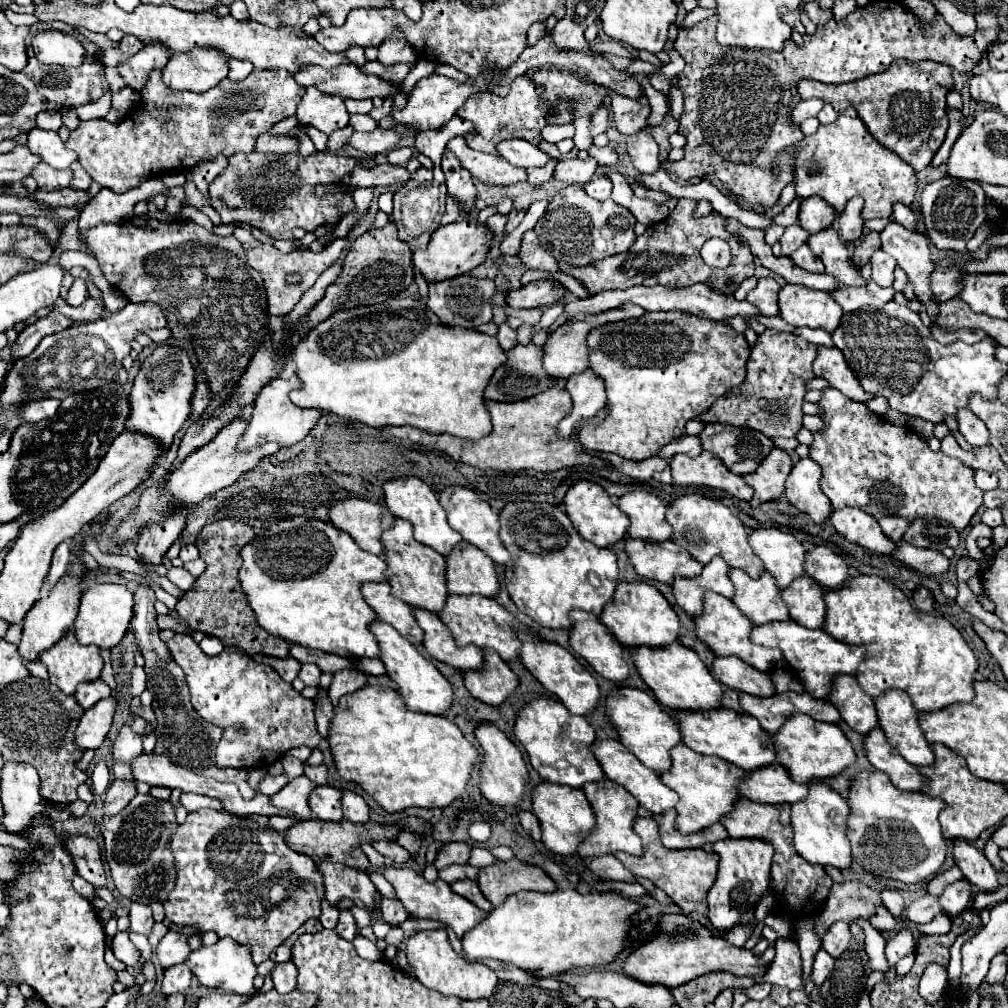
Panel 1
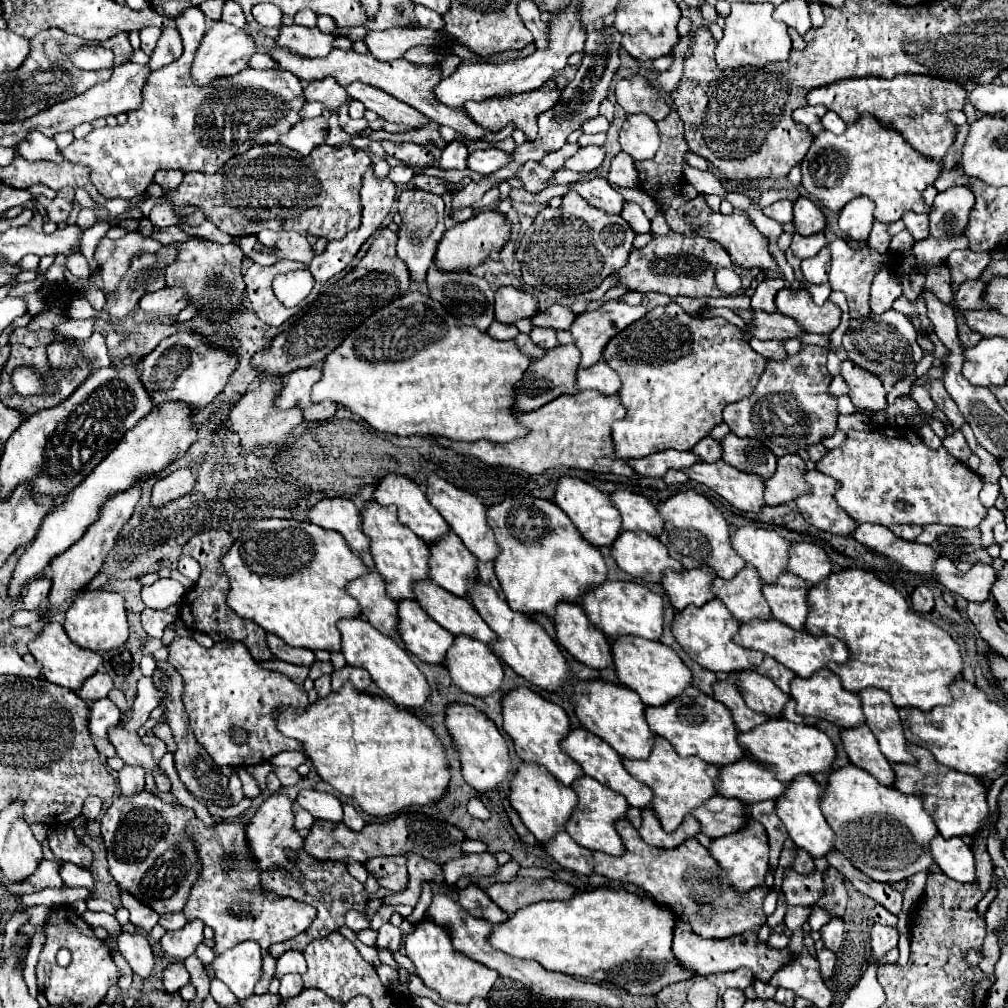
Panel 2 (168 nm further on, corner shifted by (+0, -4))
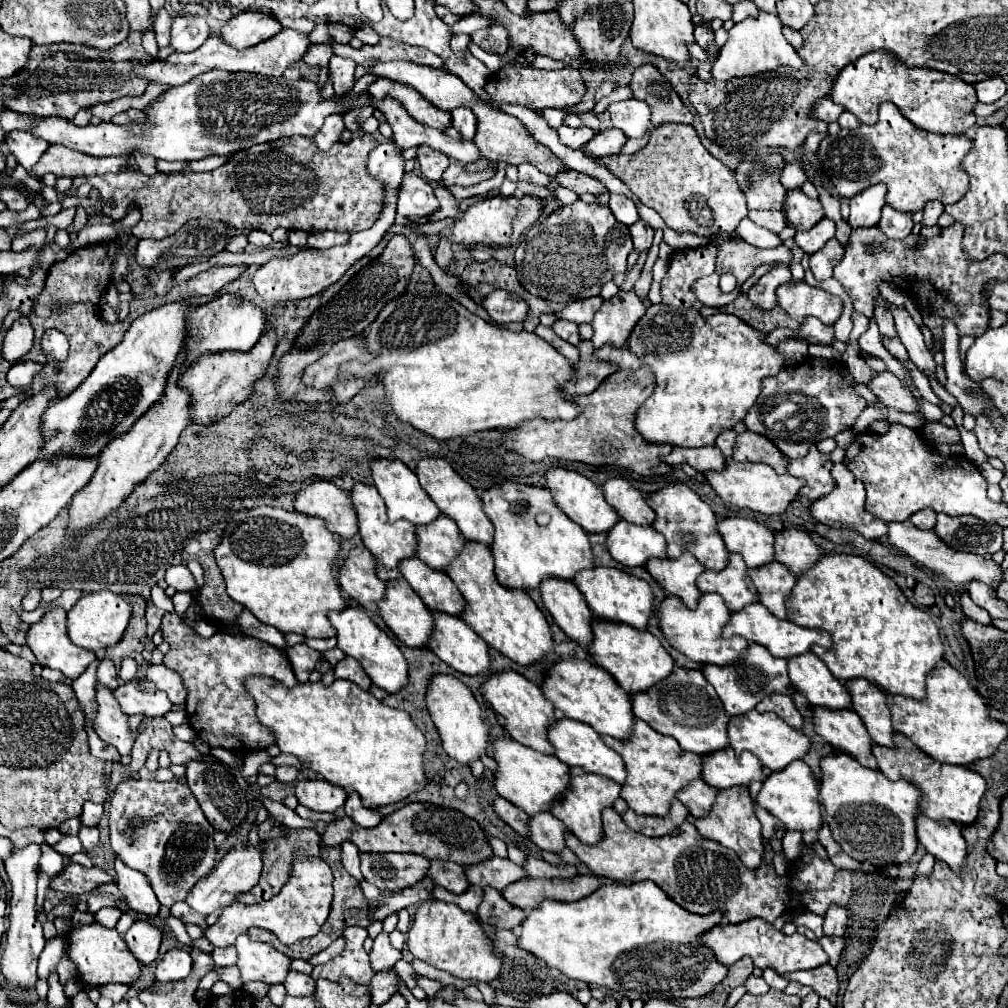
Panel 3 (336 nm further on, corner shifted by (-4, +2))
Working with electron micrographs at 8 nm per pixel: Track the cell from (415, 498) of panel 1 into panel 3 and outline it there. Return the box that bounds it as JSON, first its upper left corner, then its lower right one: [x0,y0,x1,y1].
[371,459,441,525]

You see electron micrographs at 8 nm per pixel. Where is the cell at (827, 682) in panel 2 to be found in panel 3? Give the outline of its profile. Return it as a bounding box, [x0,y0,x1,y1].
[789,653,851,711]

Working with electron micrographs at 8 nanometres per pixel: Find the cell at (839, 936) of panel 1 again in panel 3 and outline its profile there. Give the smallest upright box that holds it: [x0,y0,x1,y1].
[823,907,847,937]

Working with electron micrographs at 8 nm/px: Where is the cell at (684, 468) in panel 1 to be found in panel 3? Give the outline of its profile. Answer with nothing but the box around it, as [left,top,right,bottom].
[707,459,803,513]

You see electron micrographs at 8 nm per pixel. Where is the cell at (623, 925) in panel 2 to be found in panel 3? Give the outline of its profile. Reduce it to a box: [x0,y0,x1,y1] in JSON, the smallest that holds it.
[517,883,727,1001]

